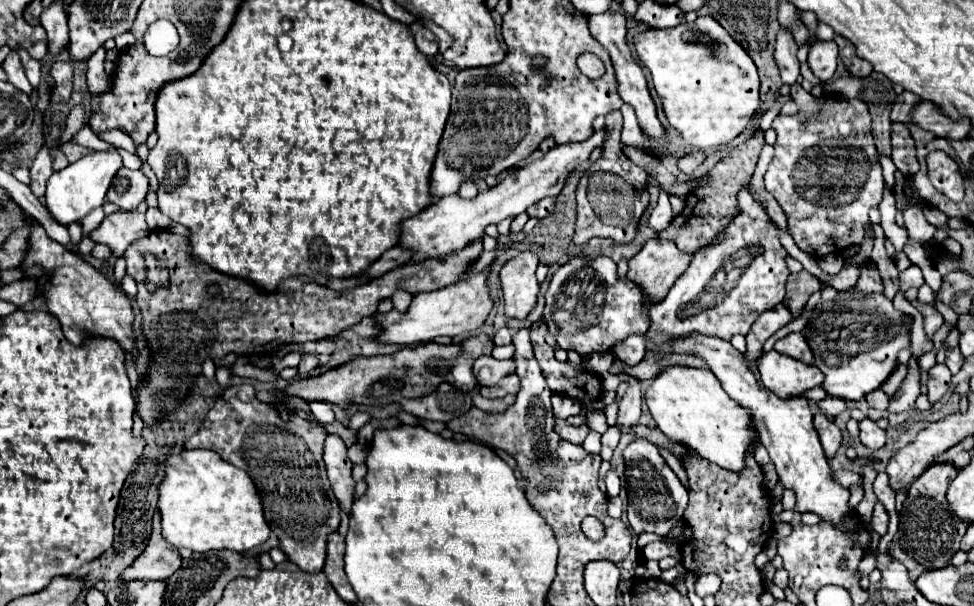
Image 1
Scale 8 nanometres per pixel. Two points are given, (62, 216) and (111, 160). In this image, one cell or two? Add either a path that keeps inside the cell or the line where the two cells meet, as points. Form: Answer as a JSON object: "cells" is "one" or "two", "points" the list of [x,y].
{"cells":"one","points":[[63,209]]}

